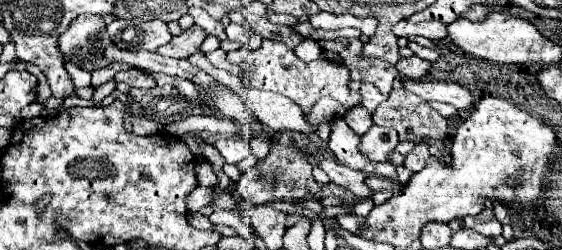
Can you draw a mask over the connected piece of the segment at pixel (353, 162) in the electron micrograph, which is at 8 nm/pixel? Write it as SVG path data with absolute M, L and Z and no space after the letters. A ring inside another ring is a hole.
M343 118L333 120L329 148L339 158L341 164L345 164L349 168L355 168L355 170L361 170L361 172L367 172L369 176L381 176L381 178L397 180L393 164L383 164L383 162L369 160L359 150L359 144L361 144L361 134L351 130Z

